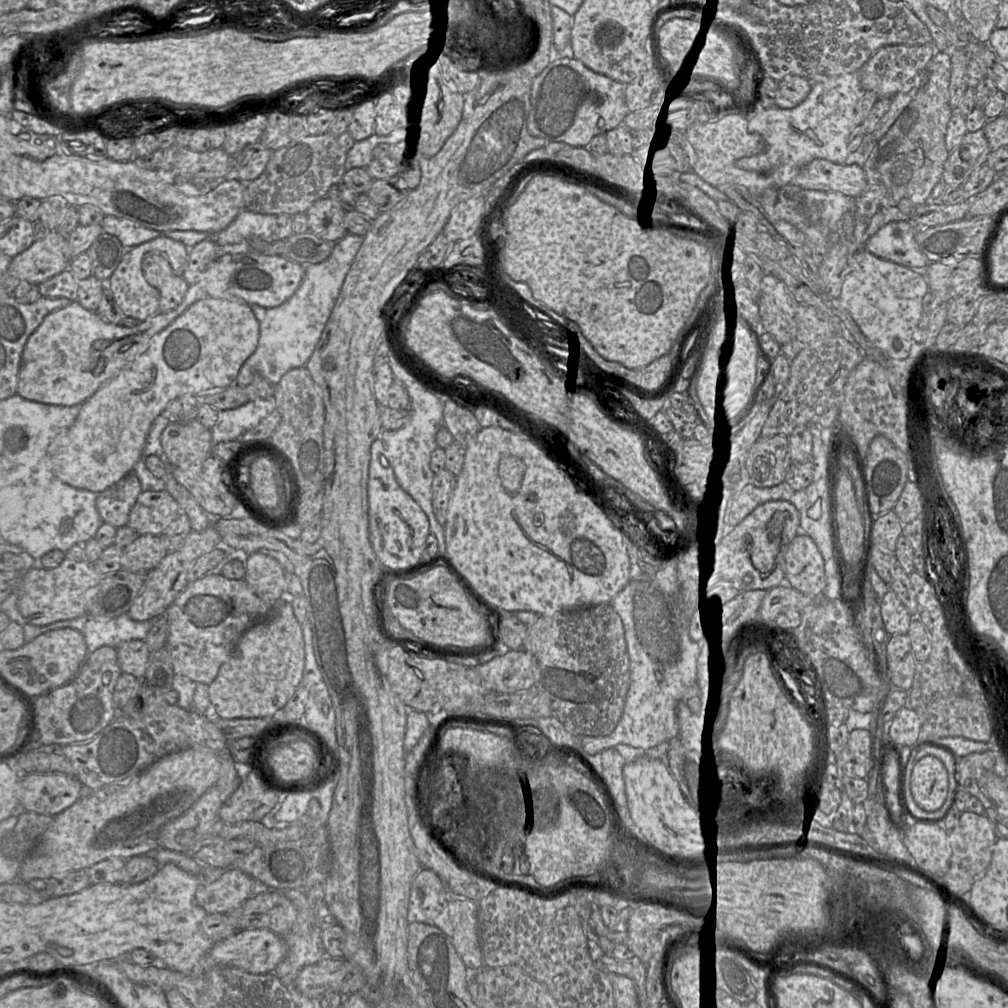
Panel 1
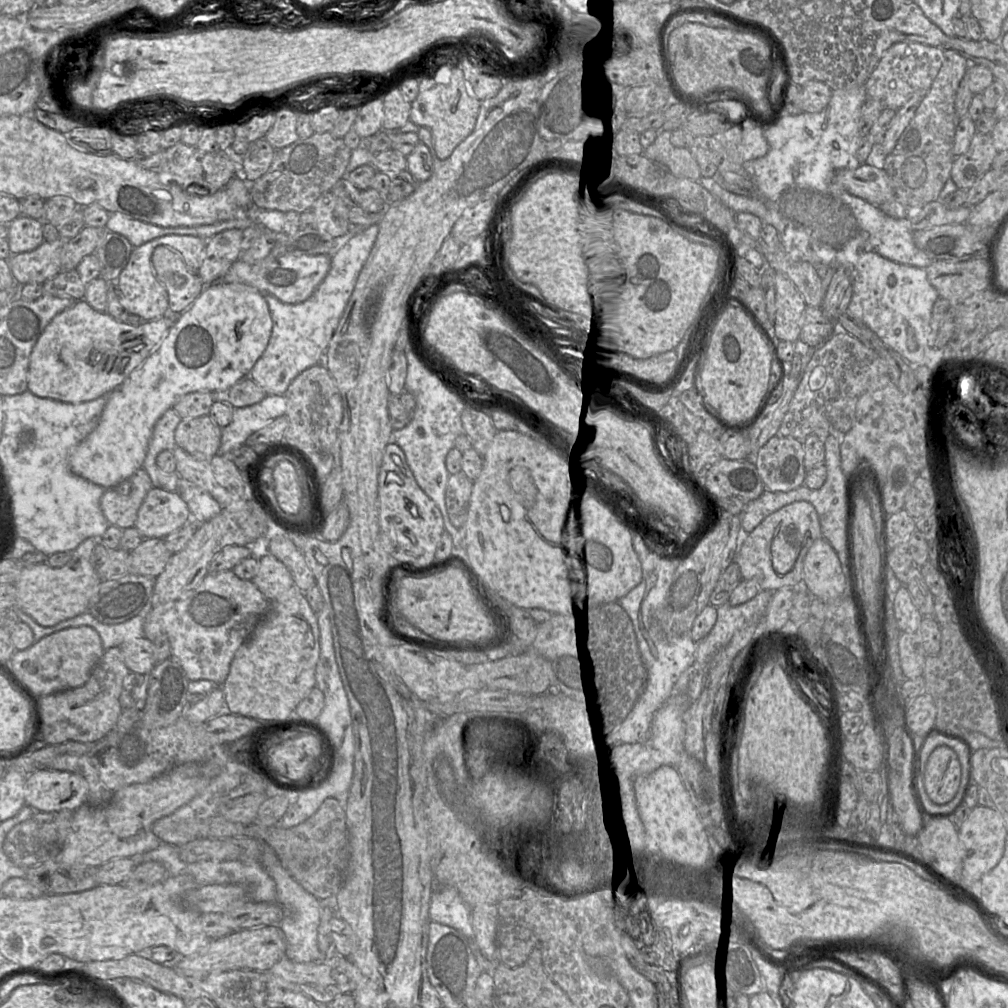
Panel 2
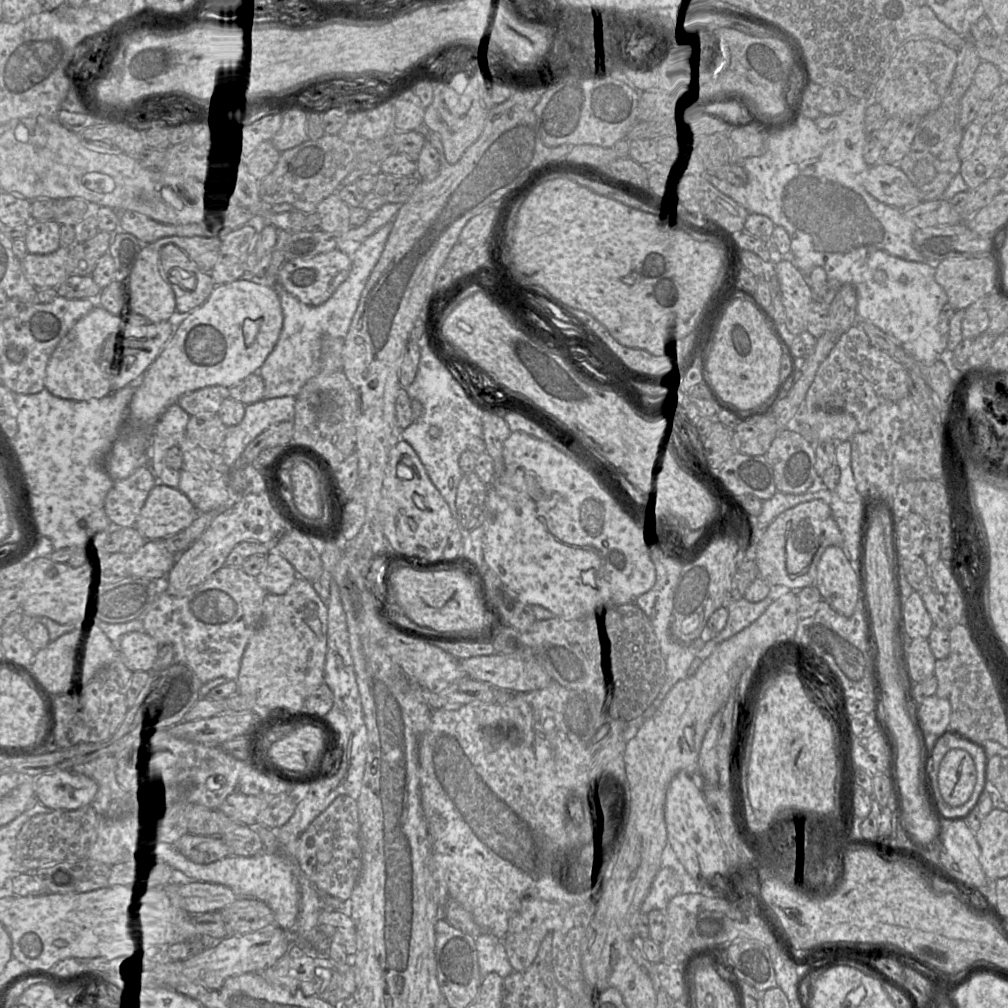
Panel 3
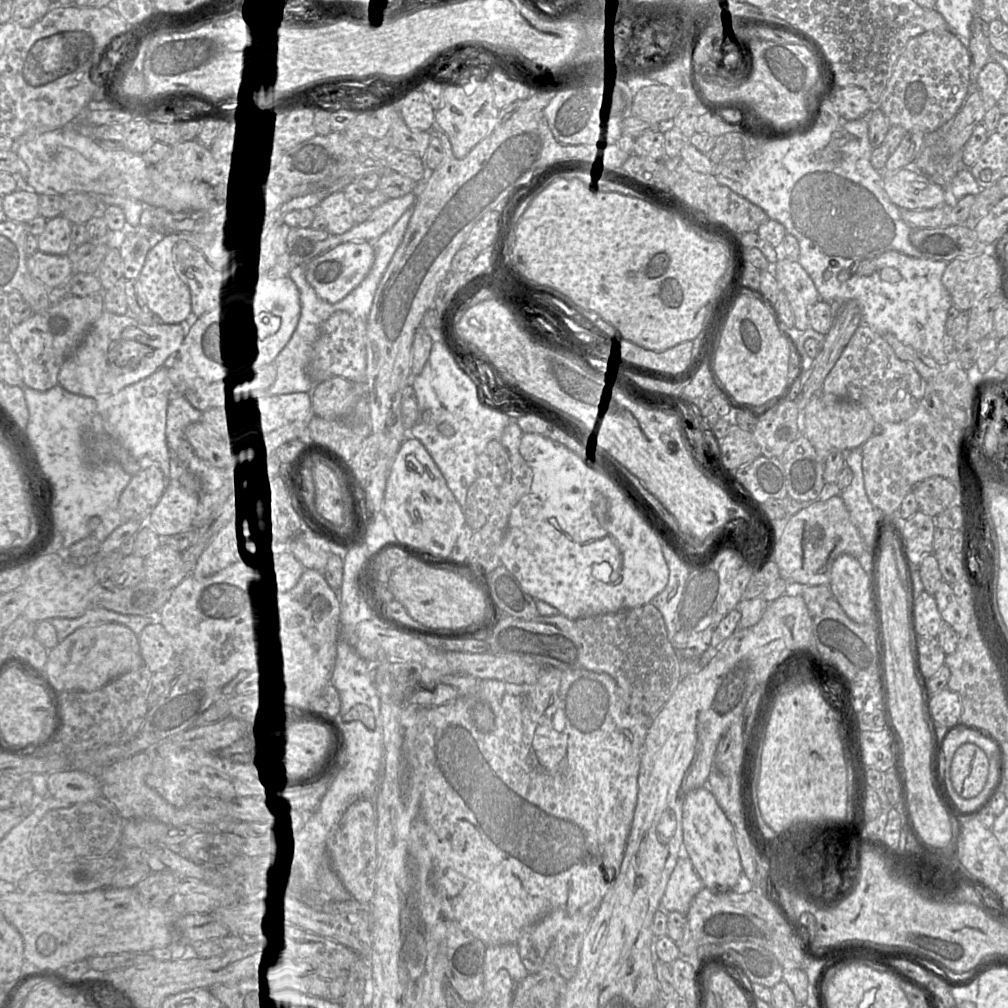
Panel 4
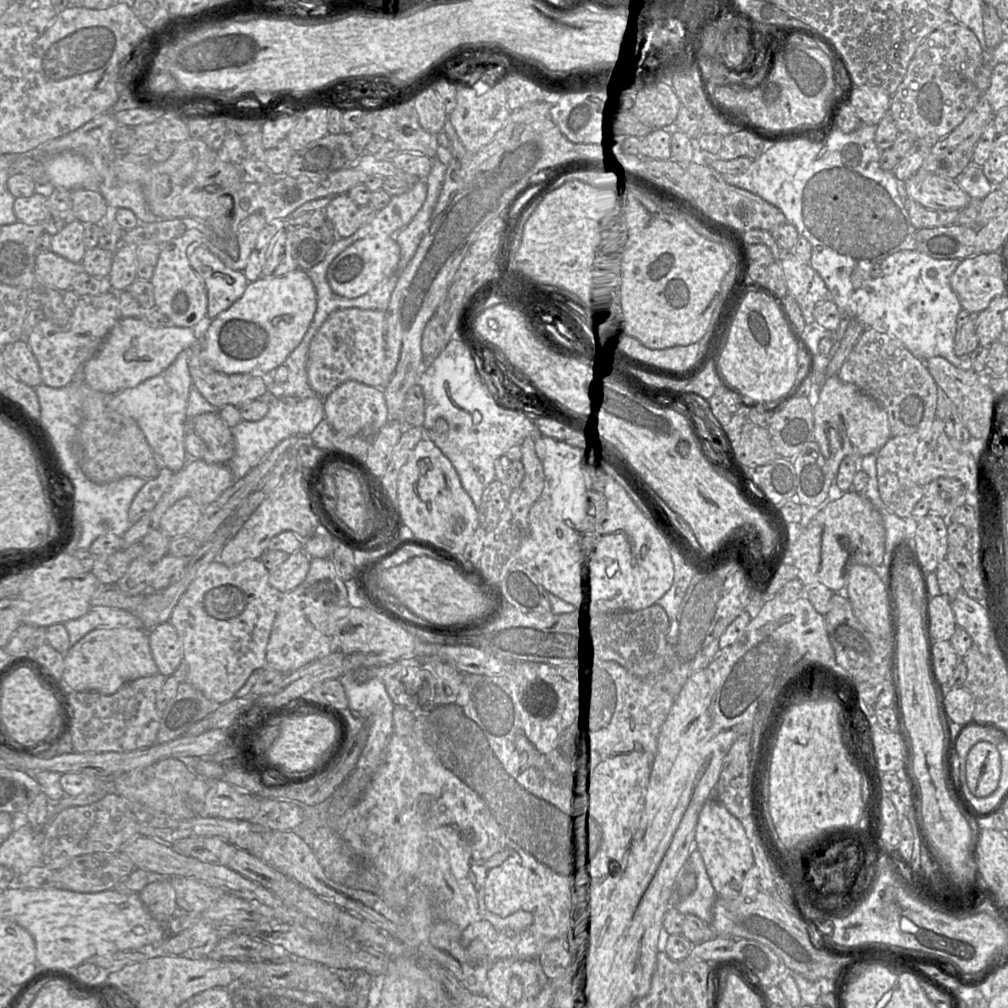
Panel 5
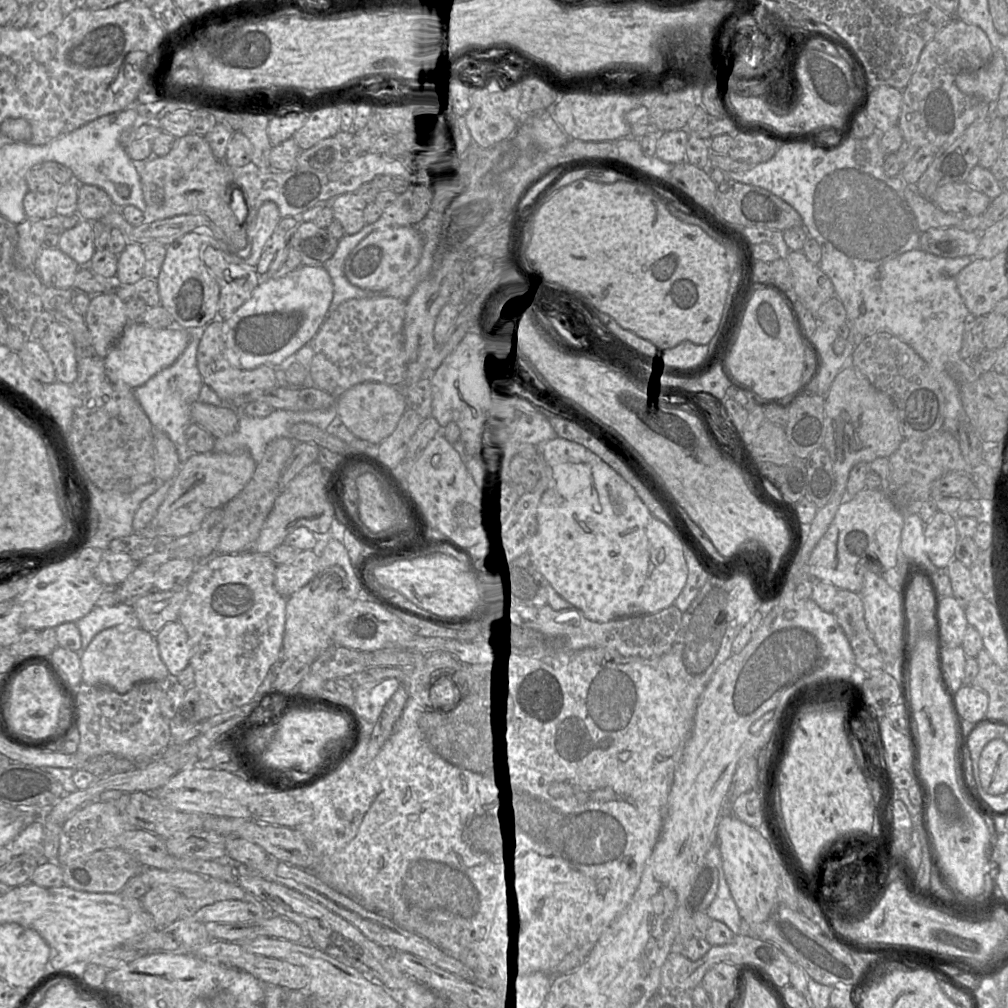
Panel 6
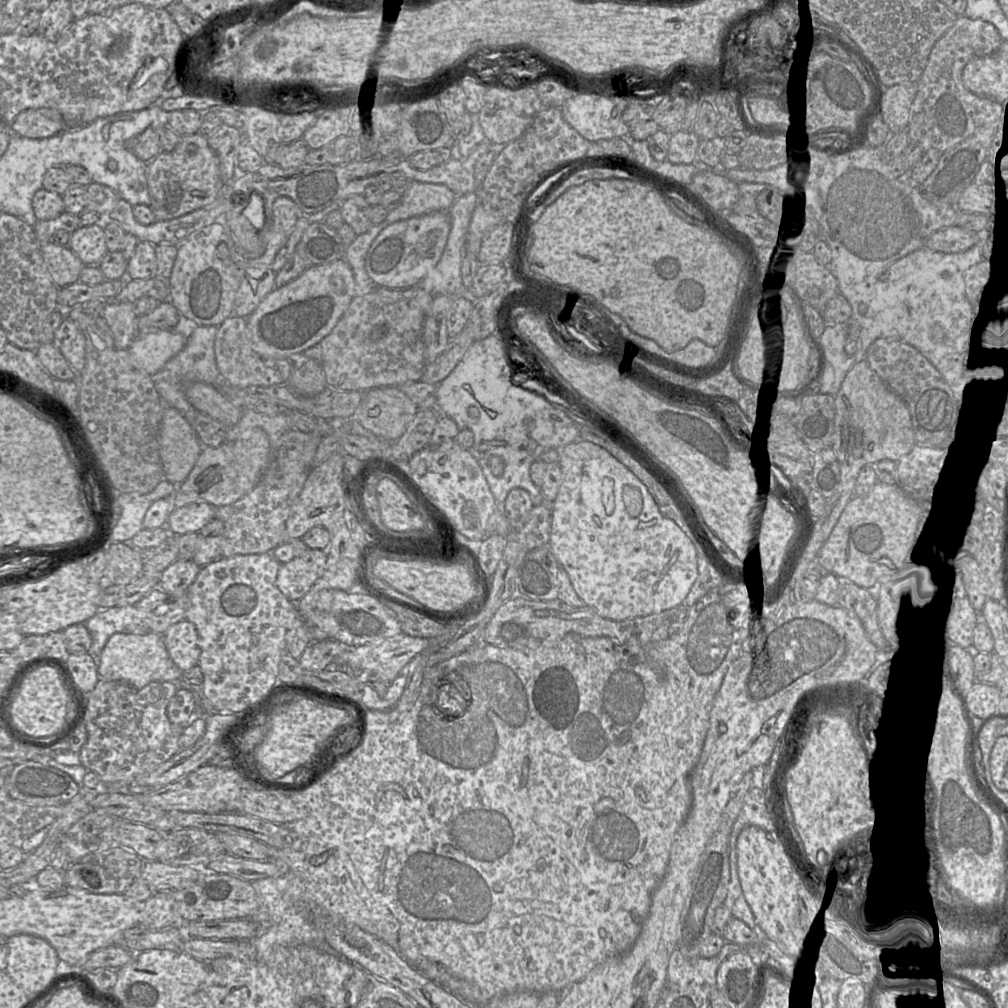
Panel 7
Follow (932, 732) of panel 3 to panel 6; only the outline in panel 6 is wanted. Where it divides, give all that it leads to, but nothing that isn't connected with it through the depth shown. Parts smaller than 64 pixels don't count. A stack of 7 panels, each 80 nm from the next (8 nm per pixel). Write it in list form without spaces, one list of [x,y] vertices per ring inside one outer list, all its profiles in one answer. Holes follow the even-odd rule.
[[[963,685],[953,694],[953,704],[961,720],[974,723],[986,715],[987,693],[970,685]]]

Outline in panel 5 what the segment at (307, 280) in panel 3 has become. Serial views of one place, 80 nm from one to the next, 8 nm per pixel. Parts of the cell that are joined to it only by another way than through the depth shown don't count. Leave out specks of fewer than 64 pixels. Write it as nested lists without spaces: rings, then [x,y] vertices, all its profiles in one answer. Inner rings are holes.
[[[377,234],[366,237],[348,246],[332,261],[327,270],[327,281],[336,295],[356,298],[366,294],[389,276],[398,276],[399,260],[400,246],[395,235]]]

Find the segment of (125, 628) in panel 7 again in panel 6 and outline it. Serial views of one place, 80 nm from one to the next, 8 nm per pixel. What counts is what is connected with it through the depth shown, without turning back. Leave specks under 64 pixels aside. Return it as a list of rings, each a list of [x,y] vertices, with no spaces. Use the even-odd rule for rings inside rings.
[[[118,603],[113,606],[94,607],[87,615],[75,622],[81,635],[82,650],[102,630],[139,627],[139,621],[132,603]]]

